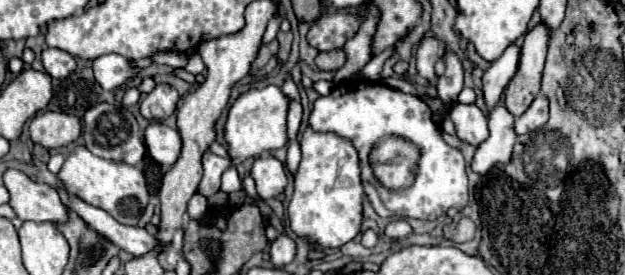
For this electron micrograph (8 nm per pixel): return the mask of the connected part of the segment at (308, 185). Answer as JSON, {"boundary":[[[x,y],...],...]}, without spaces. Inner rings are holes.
{"boundary":[[[306,128],[300,138],[302,160],[294,178],[294,194],[288,204],[290,226],[296,234],[306,236],[310,244],[320,248],[340,248],[348,240],[352,240],[360,232],[362,222],[362,184],[360,184],[360,168],[358,168],[358,154],[354,146],[332,132],[314,132]]]}

